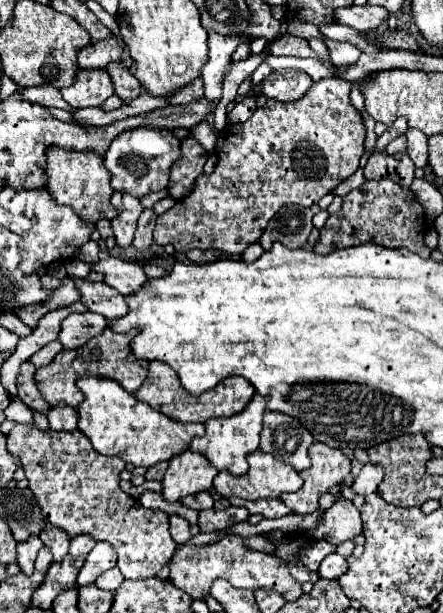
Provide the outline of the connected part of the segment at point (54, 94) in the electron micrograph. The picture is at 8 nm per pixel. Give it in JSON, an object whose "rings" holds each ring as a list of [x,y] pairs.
{"rings":[[[32,86],[32,88],[24,88],[20,90],[22,98],[28,102],[36,102],[40,106],[54,106],[54,108],[62,108],[66,112],[74,112],[72,106],[68,106],[60,94],[60,90],[52,88],[52,86]]]}

